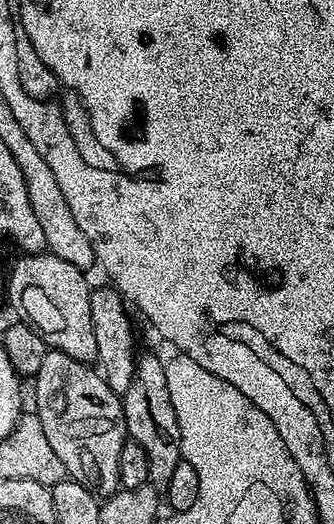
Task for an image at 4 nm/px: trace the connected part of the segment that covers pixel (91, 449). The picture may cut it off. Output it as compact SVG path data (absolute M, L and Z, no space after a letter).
M52 350L46 351L35 383L35 414L43 422L43 434L47 434L51 450L59 454L68 479L78 480L98 498L112 496L121 482L119 450L123 450L127 439L122 397L111 390L96 367Z

